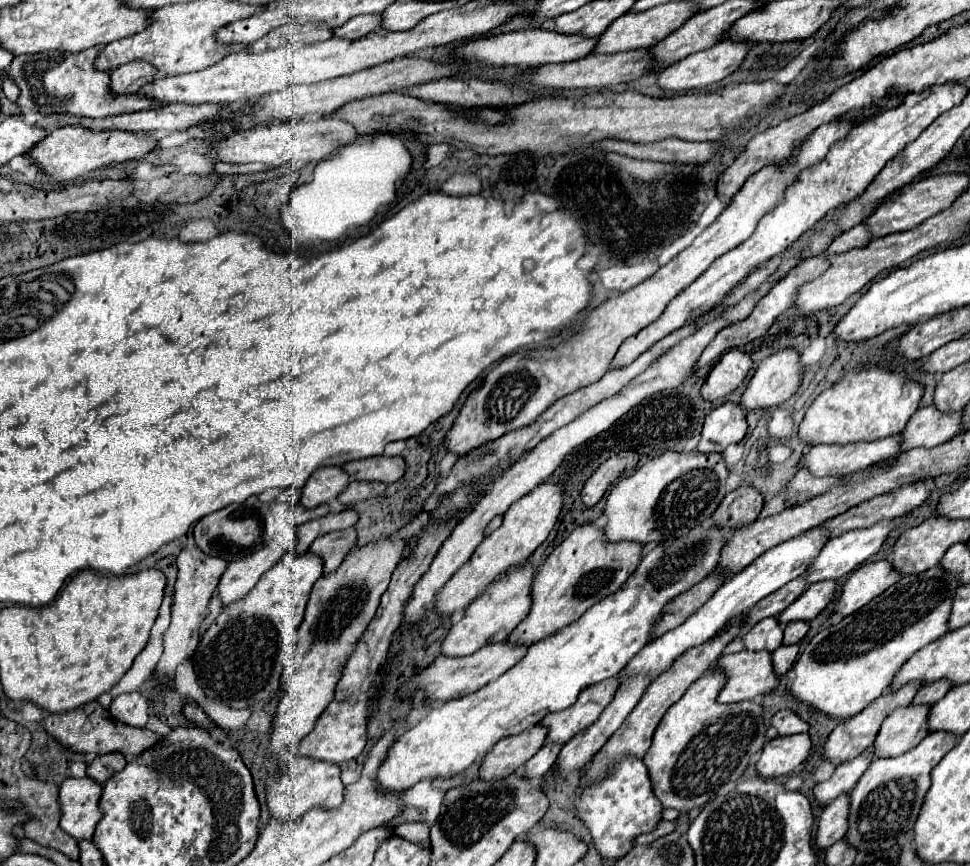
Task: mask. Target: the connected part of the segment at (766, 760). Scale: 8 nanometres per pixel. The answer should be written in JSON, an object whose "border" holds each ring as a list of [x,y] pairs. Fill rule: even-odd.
{"border":[[[806,732],[794,736],[778,736],[764,746],[756,762],[756,770],[764,778],[786,776],[808,758],[810,748],[812,740]]]}

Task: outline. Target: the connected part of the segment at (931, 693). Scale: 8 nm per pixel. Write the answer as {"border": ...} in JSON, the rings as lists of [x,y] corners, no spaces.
{"border":[[[946,678],[936,680],[936,682],[930,682],[930,684],[926,684],[926,686],[920,688],[920,692],[916,694],[916,698],[914,698],[912,702],[914,702],[914,704],[928,704],[928,706],[932,706],[932,704],[936,704],[950,688],[952,688],[952,682],[946,680]]]}

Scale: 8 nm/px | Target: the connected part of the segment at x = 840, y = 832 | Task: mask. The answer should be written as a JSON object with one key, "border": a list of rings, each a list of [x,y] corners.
{"border":[[[850,794],[838,796],[824,808],[818,822],[816,846],[828,848],[846,836],[846,812],[850,812]]]}

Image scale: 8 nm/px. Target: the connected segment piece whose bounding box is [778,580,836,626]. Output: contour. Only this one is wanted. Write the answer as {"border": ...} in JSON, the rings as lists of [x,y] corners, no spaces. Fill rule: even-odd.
{"border":[[[836,580],[810,584],[810,588],[778,616],[780,624],[784,626],[792,620],[804,620],[804,622],[814,620],[832,602],[834,592],[836,592]]]}

